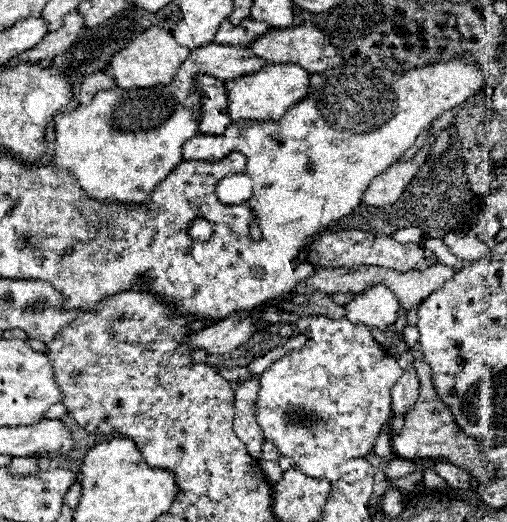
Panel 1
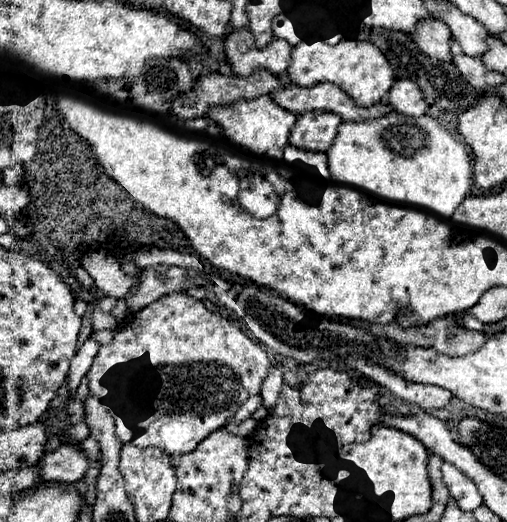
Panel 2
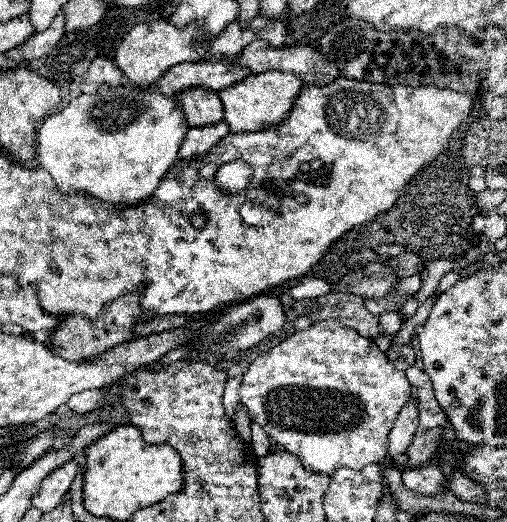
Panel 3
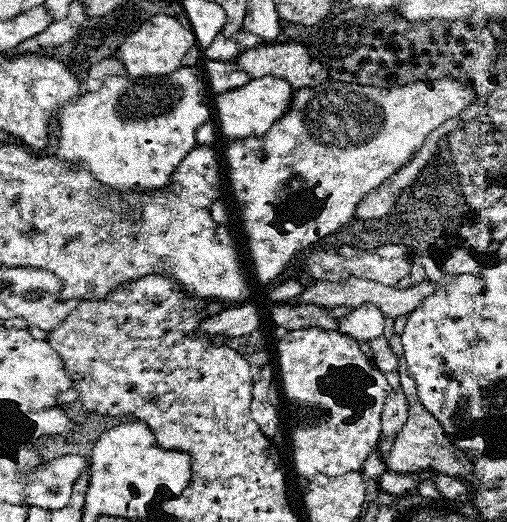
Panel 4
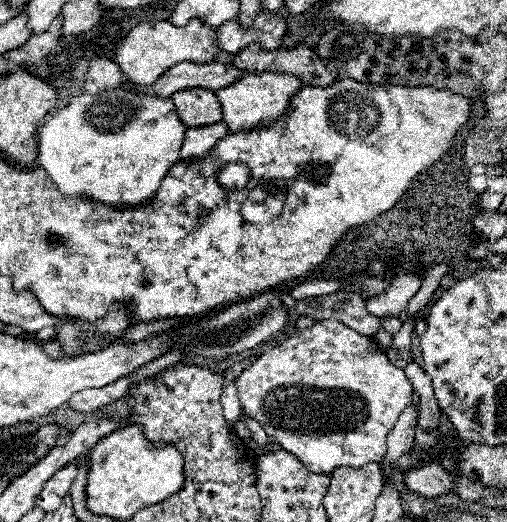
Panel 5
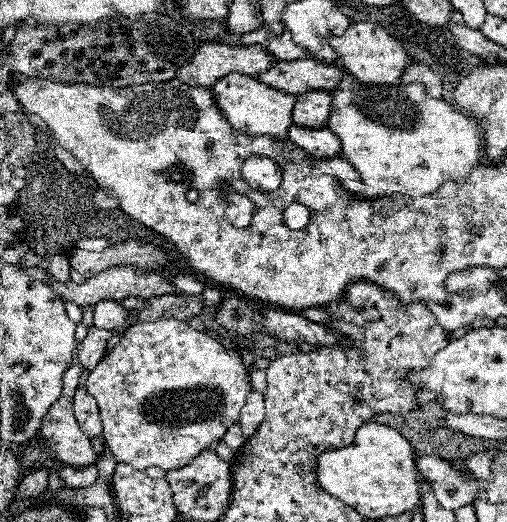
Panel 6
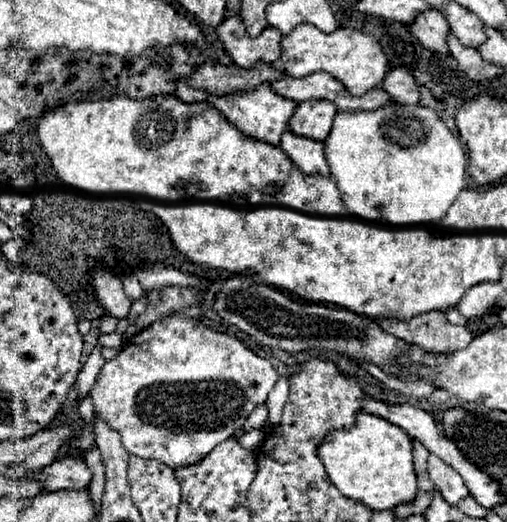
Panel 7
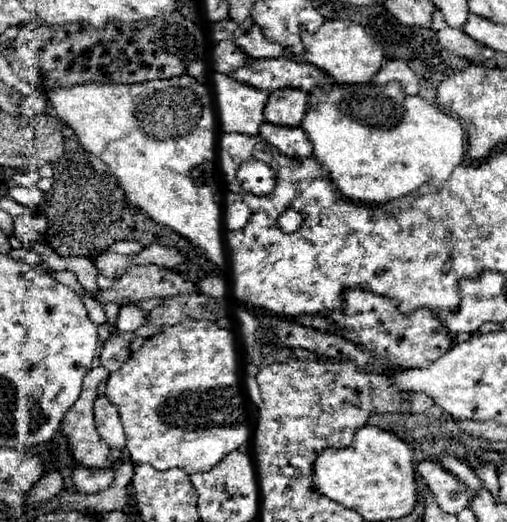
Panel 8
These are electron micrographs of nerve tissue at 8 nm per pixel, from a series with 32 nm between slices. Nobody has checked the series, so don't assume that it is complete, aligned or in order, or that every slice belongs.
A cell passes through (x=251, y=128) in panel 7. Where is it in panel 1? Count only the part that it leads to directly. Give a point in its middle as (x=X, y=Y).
(x=262, y=97)

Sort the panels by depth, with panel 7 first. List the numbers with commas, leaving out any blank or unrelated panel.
7, 2, 5, 3, 8, 6, 4, 1

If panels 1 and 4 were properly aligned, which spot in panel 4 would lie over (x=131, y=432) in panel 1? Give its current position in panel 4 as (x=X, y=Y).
(x=143, y=417)

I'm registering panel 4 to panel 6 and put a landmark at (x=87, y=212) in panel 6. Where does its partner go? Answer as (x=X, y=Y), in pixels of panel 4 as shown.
(x=394, y=219)

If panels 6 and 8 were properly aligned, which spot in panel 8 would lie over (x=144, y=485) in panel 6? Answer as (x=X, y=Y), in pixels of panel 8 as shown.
(x=167, y=487)

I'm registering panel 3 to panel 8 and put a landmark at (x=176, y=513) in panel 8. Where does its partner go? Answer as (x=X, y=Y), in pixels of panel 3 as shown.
(x=341, y=514)

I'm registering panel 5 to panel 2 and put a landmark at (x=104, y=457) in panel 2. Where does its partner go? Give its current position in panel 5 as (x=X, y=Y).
(x=396, y=474)

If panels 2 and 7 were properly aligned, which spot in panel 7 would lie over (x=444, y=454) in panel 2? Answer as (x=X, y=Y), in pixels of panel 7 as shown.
(x=431, y=447)

